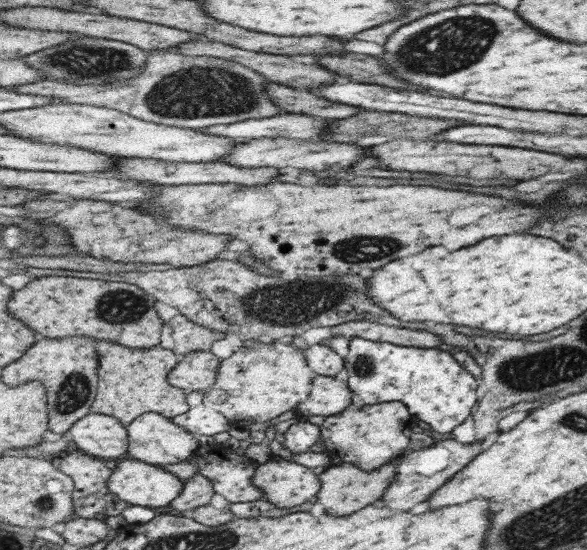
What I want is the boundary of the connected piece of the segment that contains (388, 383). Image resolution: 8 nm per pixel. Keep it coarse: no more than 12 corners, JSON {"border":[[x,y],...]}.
{"border":[[355,337],[343,368],[356,403],[396,400],[447,436],[476,401],[442,348]]}

